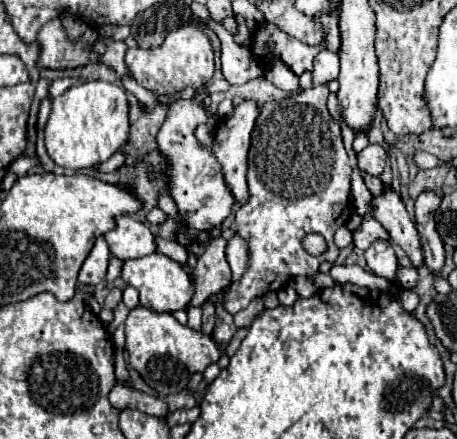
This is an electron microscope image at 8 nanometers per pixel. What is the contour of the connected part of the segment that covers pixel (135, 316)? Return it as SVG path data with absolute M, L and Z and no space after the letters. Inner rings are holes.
M135 306L129 312L125 334L129 364L153 390L157 390L159 396L169 396L185 390L195 372L205 372L209 364L217 364L221 358L221 350L211 340L211 336L195 332L189 326L181 326L173 314L157 314L143 306Z

